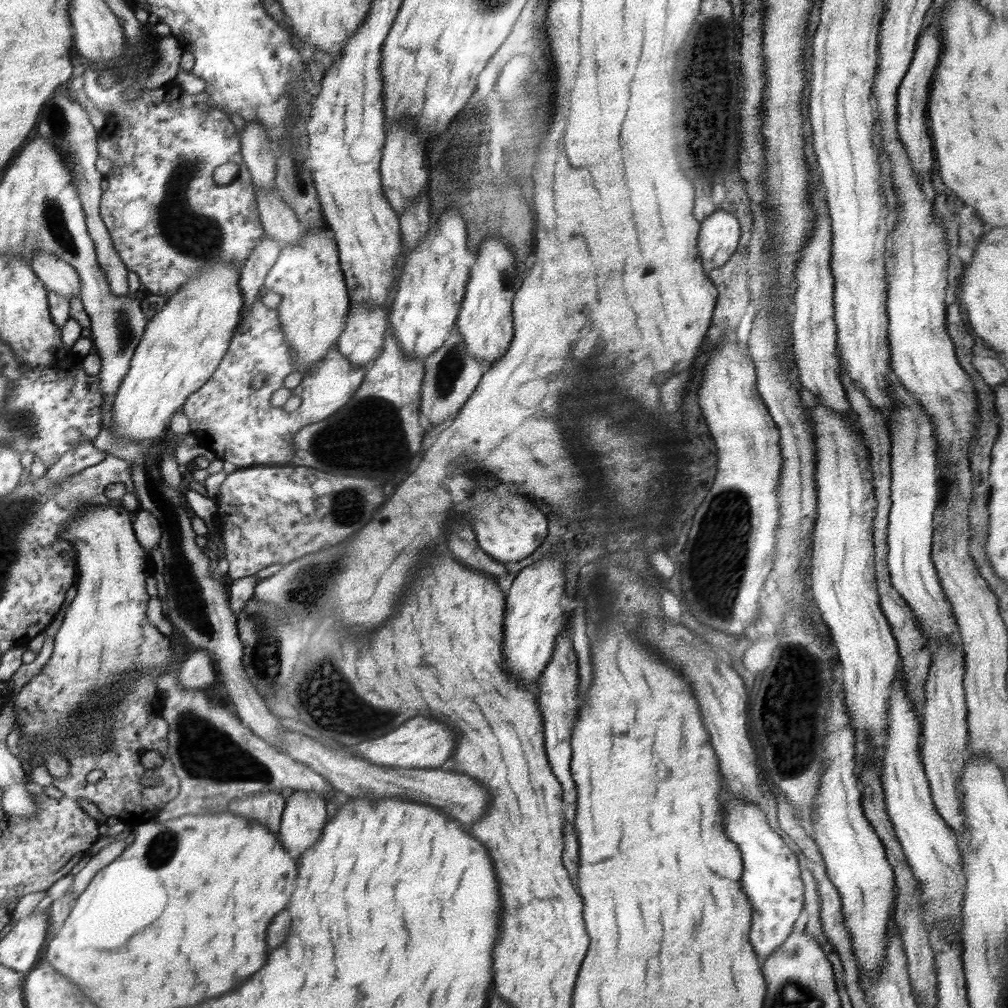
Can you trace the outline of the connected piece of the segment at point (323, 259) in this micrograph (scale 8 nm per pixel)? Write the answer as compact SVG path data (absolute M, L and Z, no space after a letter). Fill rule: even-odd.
M302 227L302 239L294 246L286 245L280 251L280 255L272 268L266 273L264 279L264 292L276 292L280 294L281 302L277 307L278 318L280 319L280 329L286 337L286 343L290 345L290 353L296 357L298 369L302 374L306 373L316 361L326 355L330 347L338 344L338 337L344 329L344 321L350 306L348 290L345 278L340 268L339 252L333 234L328 228L306 229Z

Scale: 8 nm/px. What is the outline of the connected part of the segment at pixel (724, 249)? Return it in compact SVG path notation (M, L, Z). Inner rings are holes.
M724 209L714 211L699 230L697 247L701 264L712 260L714 267L721 267L736 251L740 235L740 224L734 214Z

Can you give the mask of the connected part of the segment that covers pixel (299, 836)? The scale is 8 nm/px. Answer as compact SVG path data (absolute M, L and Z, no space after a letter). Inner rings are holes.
M298 789L286 800L279 837L296 862L320 839L326 821L326 800L320 793Z

